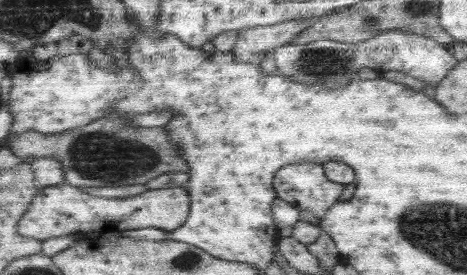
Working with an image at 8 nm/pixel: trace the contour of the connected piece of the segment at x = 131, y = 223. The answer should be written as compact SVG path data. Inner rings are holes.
M59 184L38 187L28 212L20 220L18 232L24 237L37 240L67 236L77 232L105 233L123 232L131 229L157 228L166 232L174 231L189 217L190 195L182 186L146 190L142 195L128 198L106 198L90 196L82 188Z

